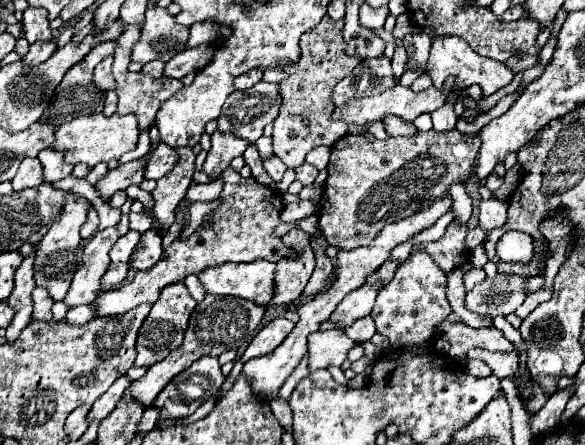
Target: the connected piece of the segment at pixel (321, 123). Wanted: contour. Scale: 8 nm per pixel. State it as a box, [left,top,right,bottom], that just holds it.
[272,16,362,168]

